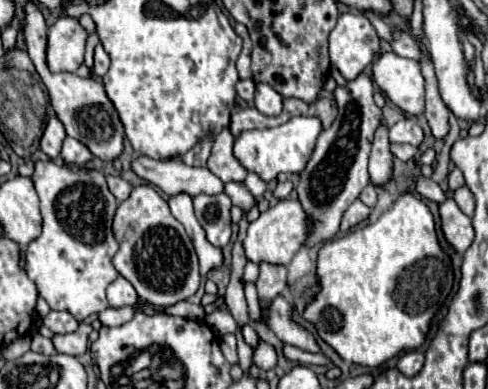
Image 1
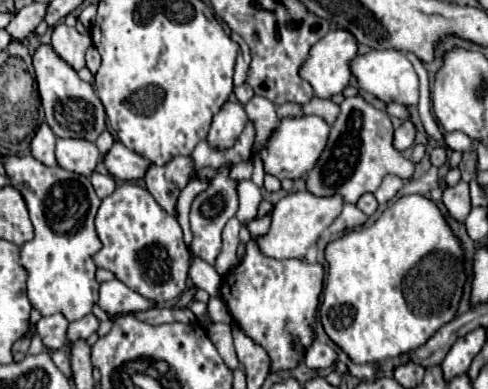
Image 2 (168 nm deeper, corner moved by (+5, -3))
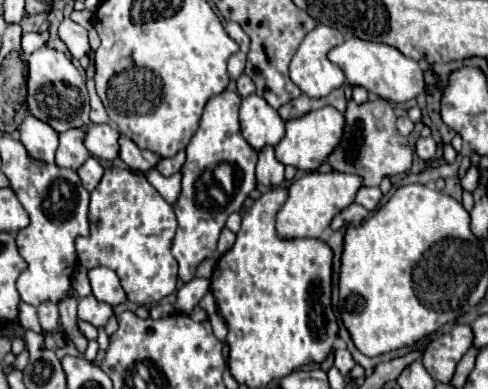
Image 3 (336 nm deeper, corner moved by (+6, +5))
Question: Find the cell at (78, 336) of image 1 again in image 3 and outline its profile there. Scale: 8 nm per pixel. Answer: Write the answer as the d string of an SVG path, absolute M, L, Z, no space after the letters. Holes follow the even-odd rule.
M87 296L79 300L79 316L93 326L105 326L107 320L113 316L113 306L99 302L95 296Z

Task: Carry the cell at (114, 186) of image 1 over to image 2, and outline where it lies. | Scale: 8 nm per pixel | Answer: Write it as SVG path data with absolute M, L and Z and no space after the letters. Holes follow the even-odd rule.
M94 172L94 174L90 176L90 180L92 180L94 190L96 190L96 194L98 194L100 198L106 198L106 196L110 196L110 194L116 190L116 180L114 180L112 176L104 176L104 174L100 174L100 172Z

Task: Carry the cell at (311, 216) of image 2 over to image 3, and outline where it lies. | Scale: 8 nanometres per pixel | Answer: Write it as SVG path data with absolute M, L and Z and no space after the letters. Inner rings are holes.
M309 172L295 180L289 188L289 198L277 214L277 230L283 238L319 238L331 224L333 216L355 202L363 178L345 172Z

